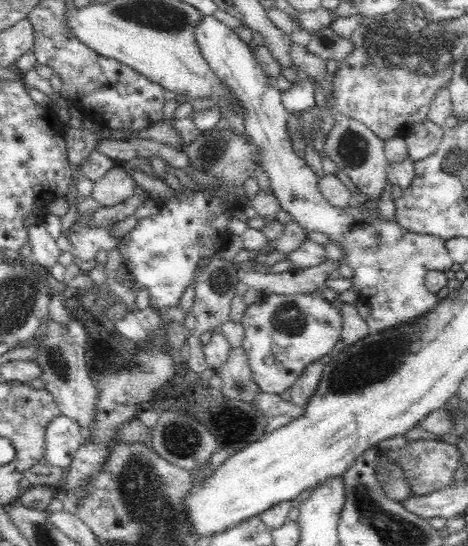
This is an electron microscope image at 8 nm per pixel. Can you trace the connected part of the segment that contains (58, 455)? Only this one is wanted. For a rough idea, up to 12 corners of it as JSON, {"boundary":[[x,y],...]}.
{"boundary":[[64,415],[46,425],[47,465],[69,468],[82,430]]}

